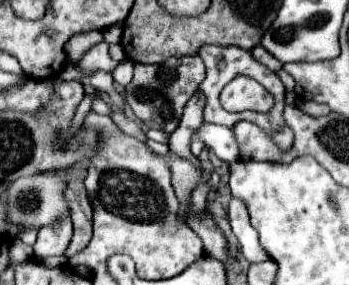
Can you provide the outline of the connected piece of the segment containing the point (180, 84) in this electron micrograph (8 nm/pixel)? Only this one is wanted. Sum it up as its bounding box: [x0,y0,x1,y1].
[126,55,204,133]

